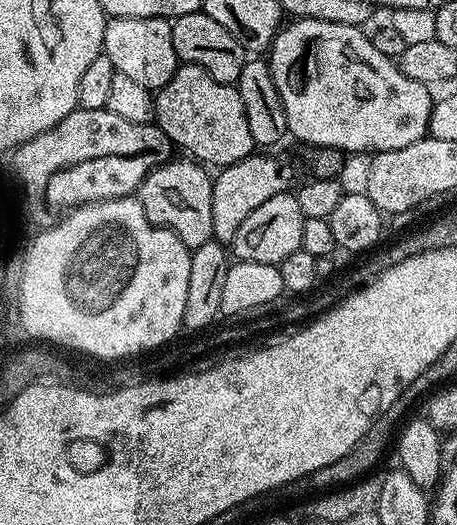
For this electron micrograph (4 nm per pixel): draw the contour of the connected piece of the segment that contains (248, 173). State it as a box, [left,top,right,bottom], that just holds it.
[211,154,296,245]

